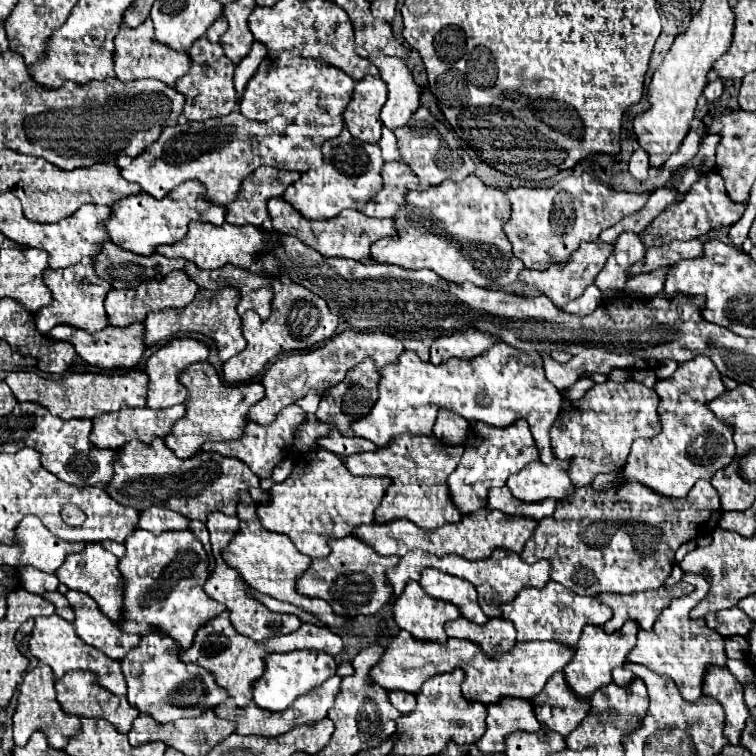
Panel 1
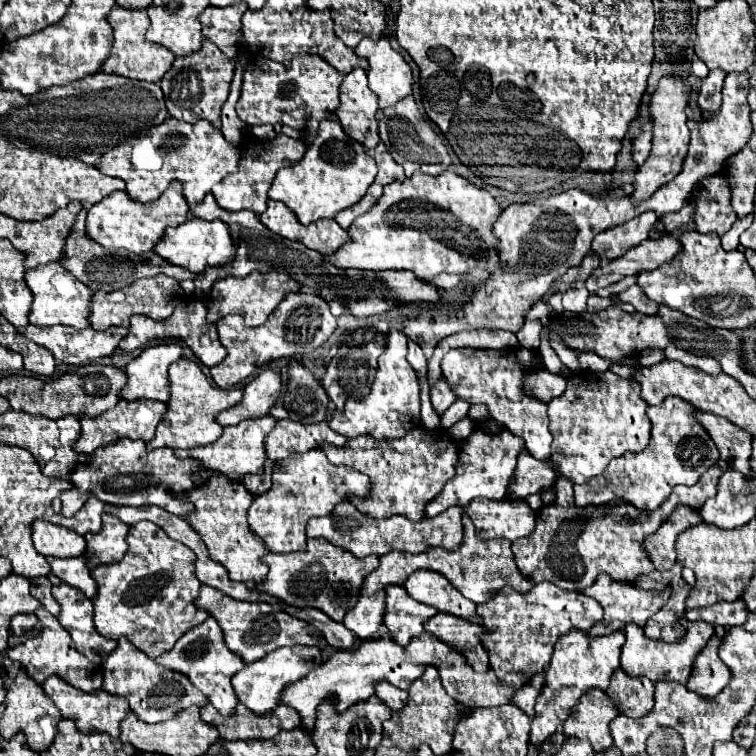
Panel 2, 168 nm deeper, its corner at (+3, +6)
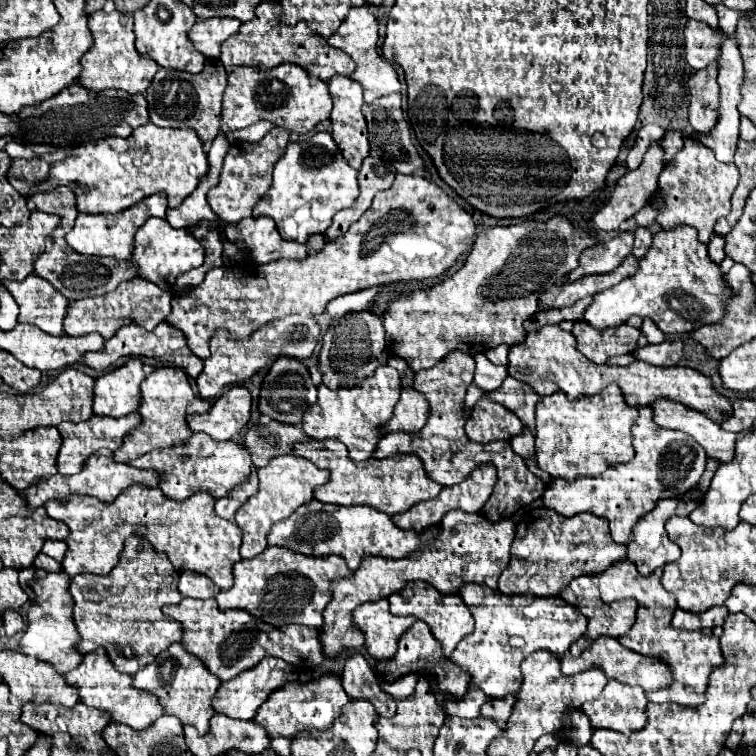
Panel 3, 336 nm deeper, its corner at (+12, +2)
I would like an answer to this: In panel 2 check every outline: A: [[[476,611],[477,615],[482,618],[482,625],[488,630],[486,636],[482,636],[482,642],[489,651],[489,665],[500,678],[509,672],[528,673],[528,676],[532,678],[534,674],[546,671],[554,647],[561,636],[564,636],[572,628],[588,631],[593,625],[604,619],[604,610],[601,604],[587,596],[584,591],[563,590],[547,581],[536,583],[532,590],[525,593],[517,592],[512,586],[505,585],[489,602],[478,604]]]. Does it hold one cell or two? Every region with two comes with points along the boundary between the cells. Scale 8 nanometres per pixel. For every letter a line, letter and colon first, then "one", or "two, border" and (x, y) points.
A: one

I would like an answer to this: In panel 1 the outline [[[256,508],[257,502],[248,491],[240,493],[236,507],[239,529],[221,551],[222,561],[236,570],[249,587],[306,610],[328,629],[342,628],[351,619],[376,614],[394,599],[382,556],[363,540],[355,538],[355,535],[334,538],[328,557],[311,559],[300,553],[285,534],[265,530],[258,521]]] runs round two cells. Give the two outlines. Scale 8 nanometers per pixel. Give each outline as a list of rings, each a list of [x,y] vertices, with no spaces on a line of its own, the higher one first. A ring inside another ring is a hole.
[[[248,491],[240,493],[236,507],[236,517],[240,519],[239,529],[232,537],[231,542],[228,542],[225,549],[221,551],[222,561],[236,570],[240,578],[246,581],[246,585],[256,589],[257,592],[306,610],[316,619],[320,619],[328,629],[346,626],[349,620],[334,614],[328,602],[319,598],[308,598],[296,591],[296,582],[298,578],[302,577],[304,570],[308,569],[311,558],[300,553],[285,534],[265,530],[258,521],[256,508],[257,502],[253,500]]]
[[[348,535],[334,538],[330,543],[328,557],[312,558],[296,582],[296,591],[308,598],[319,598],[330,604],[334,614],[347,620],[373,615],[394,599],[387,582],[387,568],[382,565],[382,556],[363,540]]]

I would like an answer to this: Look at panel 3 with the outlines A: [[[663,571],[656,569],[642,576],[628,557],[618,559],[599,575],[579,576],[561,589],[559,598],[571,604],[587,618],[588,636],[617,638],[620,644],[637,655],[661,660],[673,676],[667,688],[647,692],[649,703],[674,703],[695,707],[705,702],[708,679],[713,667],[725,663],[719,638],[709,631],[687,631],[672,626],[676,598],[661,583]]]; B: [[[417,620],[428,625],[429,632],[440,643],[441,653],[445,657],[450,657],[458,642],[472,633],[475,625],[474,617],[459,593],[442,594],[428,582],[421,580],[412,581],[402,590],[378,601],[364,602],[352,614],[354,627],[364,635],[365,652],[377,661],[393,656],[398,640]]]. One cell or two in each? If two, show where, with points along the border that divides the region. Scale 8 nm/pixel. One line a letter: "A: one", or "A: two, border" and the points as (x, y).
A: two, border (595, 577), (598, 594), (604, 602), (630, 597), (636, 603), (635, 619), (618, 638)
B: two, border (387, 597), (388, 609), (394, 615), (411, 615), (417, 619)

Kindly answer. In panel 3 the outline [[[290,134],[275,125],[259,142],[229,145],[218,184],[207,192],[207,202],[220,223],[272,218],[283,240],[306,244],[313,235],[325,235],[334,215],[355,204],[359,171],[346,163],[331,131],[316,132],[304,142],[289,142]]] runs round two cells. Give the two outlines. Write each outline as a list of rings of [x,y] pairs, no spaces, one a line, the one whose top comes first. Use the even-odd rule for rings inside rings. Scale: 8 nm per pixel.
[[[275,125],[259,142],[238,142],[229,145],[218,184],[210,187],[207,202],[223,225],[240,223],[251,218],[253,208],[272,184],[276,161],[284,155],[291,131]]]
[[[331,131],[316,132],[304,142],[289,142],[273,169],[273,180],[252,211],[252,219],[272,218],[283,240],[306,244],[313,235],[325,235],[334,215],[355,204],[359,171],[346,163]]]

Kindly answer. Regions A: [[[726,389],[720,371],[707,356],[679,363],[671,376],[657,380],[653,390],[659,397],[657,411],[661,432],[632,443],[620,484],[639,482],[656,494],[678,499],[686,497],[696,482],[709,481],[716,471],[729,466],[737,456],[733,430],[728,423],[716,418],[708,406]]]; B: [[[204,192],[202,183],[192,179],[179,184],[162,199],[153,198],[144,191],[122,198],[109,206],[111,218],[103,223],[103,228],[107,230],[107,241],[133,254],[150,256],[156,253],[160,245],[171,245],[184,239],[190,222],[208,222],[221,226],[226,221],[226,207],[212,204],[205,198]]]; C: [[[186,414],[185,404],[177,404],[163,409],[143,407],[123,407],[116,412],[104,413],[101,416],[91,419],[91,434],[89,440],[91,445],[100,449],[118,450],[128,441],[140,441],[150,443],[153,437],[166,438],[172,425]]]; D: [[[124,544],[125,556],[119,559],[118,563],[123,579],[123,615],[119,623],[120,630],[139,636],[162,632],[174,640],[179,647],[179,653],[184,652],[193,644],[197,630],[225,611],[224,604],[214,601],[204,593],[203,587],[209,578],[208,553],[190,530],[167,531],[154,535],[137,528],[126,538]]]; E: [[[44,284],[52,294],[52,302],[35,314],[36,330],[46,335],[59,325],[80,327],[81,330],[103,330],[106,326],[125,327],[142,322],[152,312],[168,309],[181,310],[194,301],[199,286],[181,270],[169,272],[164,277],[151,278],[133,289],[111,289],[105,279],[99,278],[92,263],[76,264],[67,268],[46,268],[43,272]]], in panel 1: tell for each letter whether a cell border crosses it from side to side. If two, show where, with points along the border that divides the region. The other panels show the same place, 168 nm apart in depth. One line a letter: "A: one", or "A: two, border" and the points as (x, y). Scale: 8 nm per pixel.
A: one
B: one
C: one
D: one
E: two, border (110, 288), (104, 298), (104, 310), (108, 324)

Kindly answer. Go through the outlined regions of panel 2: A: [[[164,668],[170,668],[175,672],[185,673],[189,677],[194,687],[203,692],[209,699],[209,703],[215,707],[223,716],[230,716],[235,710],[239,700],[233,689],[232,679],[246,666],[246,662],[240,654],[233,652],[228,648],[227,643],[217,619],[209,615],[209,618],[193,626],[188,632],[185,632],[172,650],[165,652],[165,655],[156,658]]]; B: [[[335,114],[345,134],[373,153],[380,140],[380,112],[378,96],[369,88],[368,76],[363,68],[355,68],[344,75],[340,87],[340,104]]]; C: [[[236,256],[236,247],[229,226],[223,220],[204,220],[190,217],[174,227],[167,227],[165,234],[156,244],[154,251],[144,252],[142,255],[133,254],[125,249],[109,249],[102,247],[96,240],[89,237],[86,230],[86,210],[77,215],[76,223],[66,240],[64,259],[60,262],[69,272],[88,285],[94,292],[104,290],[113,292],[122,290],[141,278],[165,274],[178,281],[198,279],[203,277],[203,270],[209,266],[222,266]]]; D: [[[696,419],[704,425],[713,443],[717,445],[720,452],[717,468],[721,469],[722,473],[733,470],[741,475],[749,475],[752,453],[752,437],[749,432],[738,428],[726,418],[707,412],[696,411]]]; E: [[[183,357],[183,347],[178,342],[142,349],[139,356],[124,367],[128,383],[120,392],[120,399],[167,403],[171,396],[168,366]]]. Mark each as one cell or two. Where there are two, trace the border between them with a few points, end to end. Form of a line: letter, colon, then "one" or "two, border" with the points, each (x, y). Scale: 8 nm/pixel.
A: one
B: one
C: two, border (154, 250), (158, 255), (172, 263), (191, 271), (202, 273)
D: one
E: one

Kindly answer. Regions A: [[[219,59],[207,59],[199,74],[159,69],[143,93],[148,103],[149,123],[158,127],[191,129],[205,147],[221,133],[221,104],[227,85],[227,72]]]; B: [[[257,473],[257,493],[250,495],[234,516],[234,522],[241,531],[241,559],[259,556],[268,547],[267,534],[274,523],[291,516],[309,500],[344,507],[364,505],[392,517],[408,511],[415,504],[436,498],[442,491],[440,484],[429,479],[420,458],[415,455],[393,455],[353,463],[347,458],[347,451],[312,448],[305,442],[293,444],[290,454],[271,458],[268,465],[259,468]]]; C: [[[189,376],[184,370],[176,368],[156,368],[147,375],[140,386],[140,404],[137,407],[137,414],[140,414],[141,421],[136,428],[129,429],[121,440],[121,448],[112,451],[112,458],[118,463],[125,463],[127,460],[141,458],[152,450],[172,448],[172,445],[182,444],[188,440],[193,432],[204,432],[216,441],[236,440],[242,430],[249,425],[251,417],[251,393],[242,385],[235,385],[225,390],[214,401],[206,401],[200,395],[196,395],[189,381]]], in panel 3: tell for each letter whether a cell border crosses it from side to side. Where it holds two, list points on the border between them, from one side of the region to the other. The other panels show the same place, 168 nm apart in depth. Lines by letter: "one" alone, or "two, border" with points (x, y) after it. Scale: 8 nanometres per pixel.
A: one
B: two, border (291, 453), (321, 465), (328, 471), (328, 479), (313, 491), (313, 498)
C: two, border (212, 402), (206, 411), (190, 413), (186, 417), (186, 423), (192, 433)

